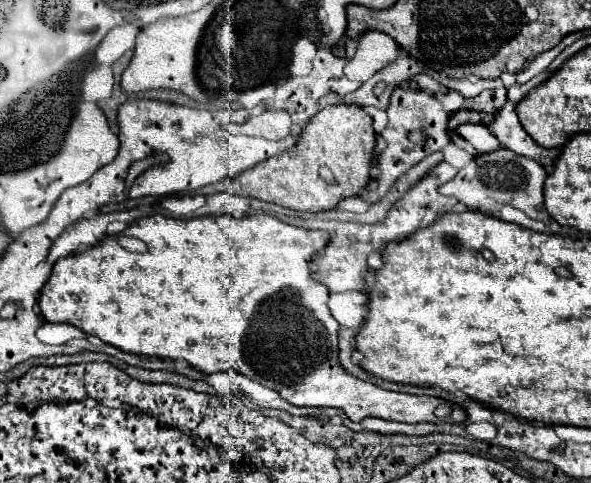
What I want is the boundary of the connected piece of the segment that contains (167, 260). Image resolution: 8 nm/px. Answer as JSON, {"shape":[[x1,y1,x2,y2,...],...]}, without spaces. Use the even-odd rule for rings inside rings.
{"shape":[[256,213,242,219,232,215,194,219,152,215,130,223,122,235,138,237,148,245,148,251,130,253,118,245,118,237,106,237,80,255,56,261,38,299,44,321,70,323,126,353,174,361,184,359,188,365,208,375,234,369,248,379,278,391,280,397,292,405,336,407,344,411,350,421,378,417,402,423,462,423,466,419,460,407,452,409,438,397,384,391,342,371,336,341,338,323,326,305,328,289,310,279,308,269,310,257,328,243,326,231,308,231,286,225,268,213]]}

